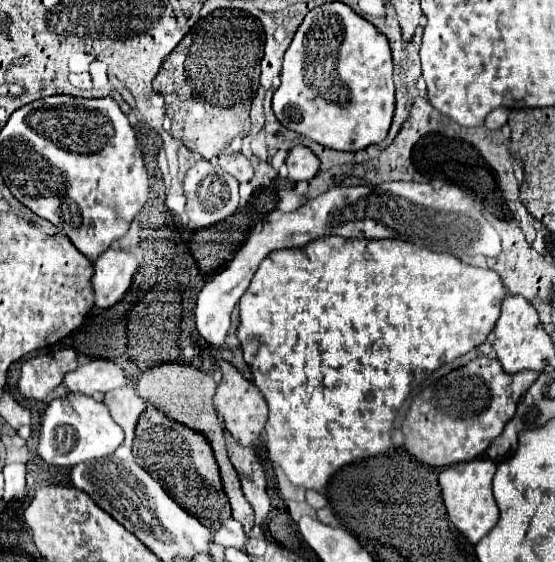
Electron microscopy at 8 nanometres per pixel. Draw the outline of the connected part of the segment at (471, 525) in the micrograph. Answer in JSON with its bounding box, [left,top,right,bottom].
[438,458,498,544]

